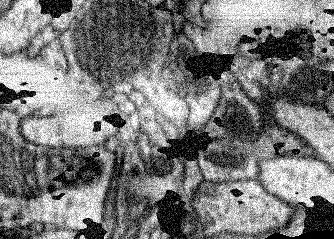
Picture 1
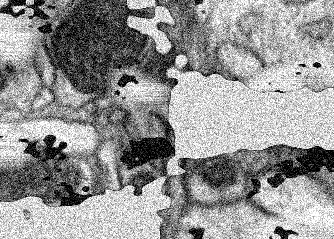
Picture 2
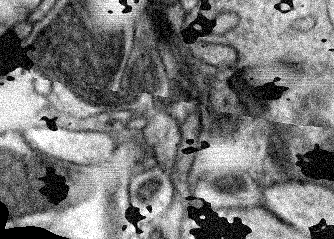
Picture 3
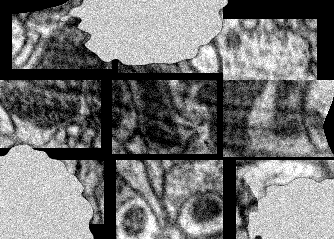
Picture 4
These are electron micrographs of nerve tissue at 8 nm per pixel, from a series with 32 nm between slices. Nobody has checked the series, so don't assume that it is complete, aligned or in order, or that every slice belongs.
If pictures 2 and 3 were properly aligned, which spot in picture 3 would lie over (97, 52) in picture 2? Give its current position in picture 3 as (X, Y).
(75, 56)

